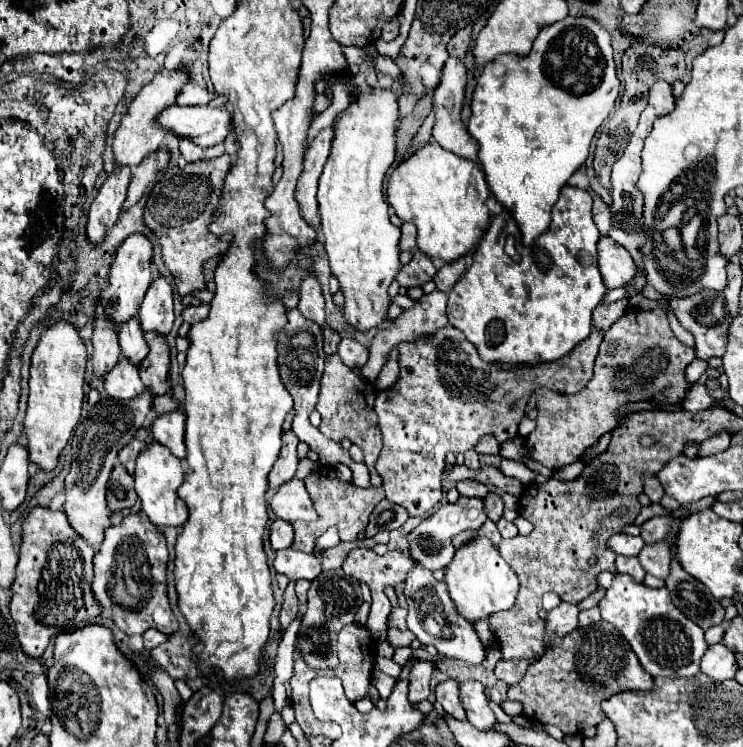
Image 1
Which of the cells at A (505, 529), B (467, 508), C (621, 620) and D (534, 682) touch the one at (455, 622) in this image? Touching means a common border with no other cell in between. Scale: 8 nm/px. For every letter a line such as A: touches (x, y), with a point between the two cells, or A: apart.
A: apart
B: touches (424, 567)
C: apart
D: apart

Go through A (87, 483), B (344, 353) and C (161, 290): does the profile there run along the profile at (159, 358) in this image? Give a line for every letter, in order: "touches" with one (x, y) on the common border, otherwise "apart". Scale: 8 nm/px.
A: touches (149, 390)
B: apart
C: touches (156, 333)

